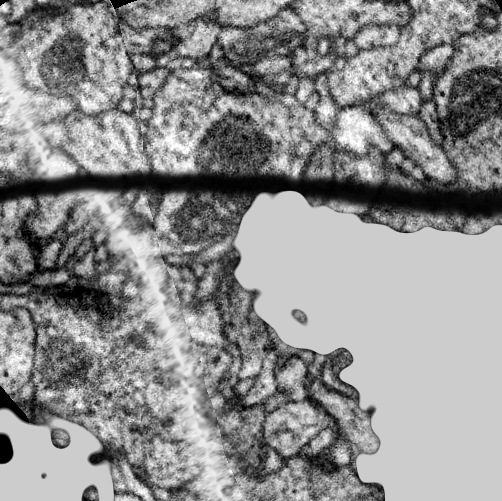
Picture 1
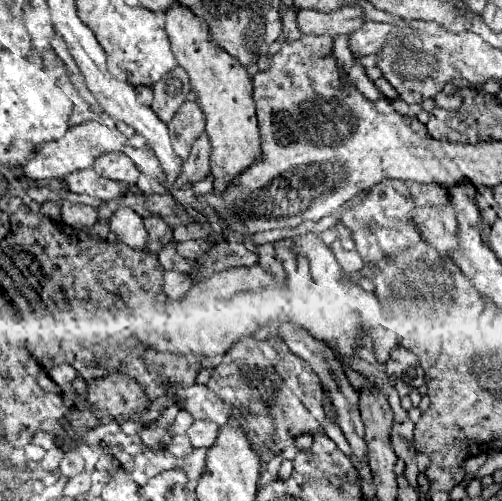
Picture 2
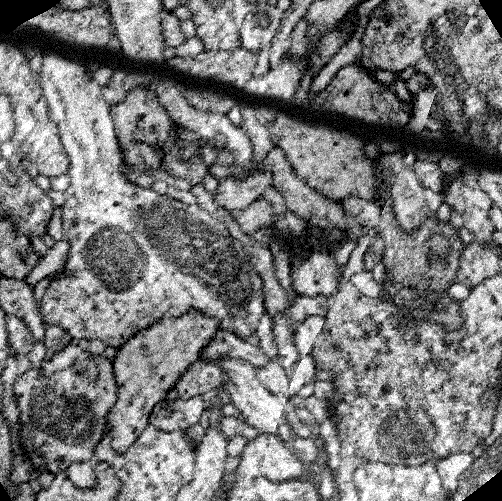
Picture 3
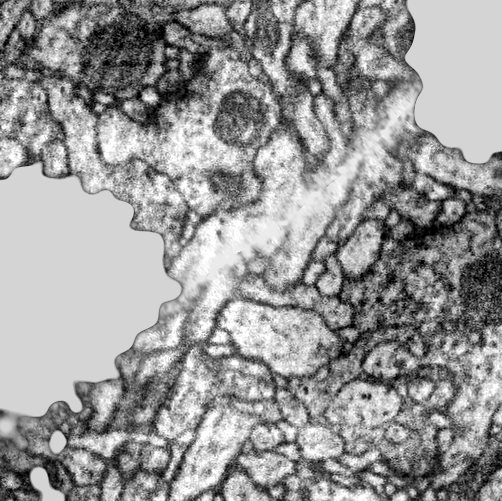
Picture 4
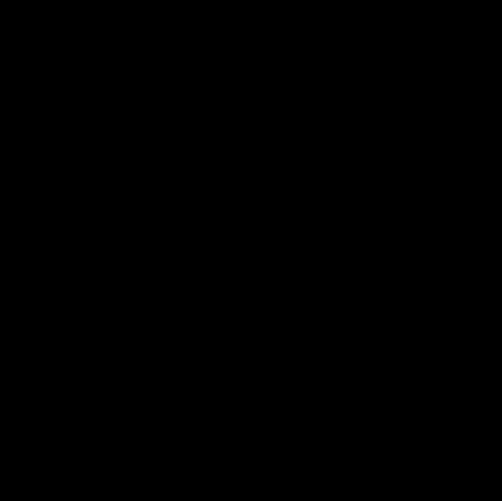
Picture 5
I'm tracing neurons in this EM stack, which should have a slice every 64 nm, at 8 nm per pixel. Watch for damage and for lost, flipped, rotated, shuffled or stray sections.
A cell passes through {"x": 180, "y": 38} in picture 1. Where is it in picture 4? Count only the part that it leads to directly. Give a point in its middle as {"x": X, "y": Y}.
{"x": 210, "y": 21}

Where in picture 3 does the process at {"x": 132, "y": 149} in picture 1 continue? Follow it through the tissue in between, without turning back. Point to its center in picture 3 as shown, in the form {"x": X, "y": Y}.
{"x": 145, "y": 369}

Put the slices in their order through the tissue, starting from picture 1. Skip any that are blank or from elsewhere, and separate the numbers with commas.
1, 3, 2, 4

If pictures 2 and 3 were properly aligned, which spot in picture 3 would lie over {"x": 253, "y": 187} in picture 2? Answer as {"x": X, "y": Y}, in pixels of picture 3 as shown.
{"x": 211, "y": 285}

